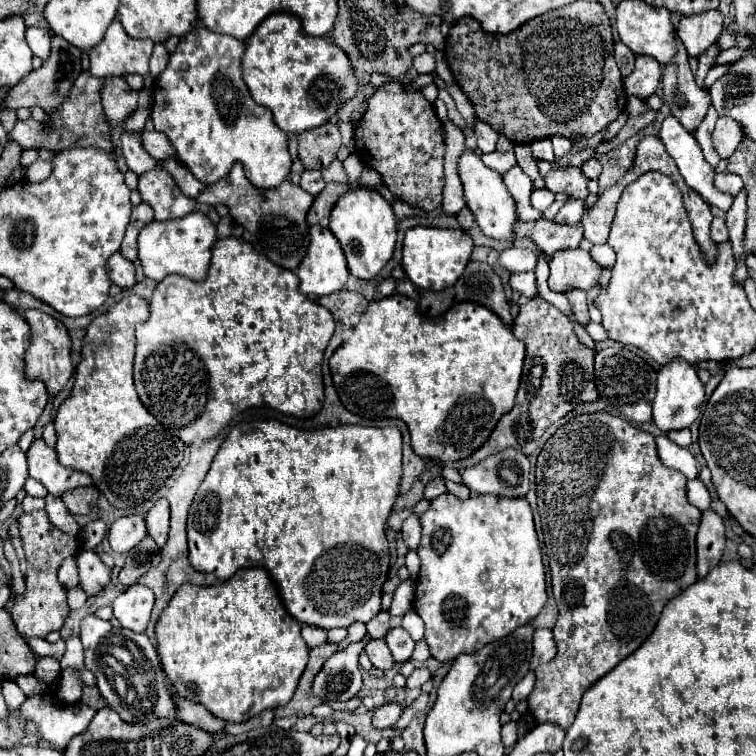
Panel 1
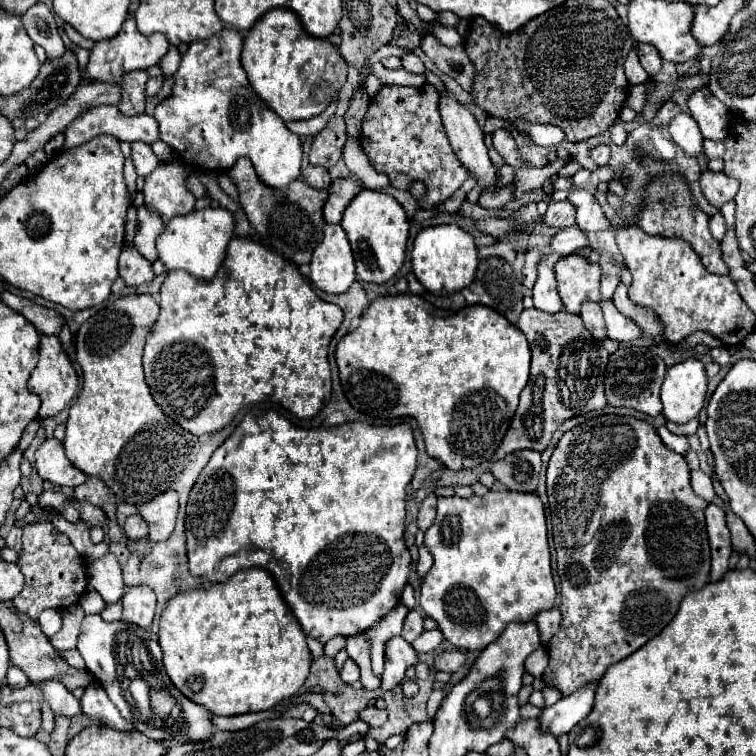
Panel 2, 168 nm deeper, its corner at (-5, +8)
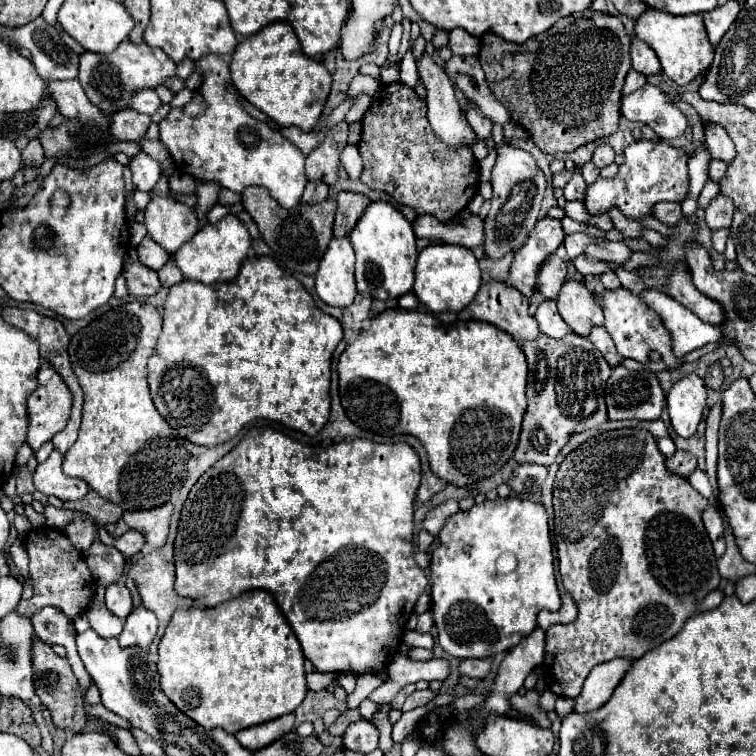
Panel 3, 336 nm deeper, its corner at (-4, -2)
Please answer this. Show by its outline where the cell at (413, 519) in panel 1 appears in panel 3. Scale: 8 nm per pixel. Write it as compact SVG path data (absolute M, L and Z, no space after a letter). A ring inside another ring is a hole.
M448 500L448 502L444 502L444 504L432 508L432 510L426 514L422 526L424 526L430 534L438 536L440 528L444 528L444 524L448 522L450 516L454 516L454 512L460 512L460 506L458 506L456 500Z

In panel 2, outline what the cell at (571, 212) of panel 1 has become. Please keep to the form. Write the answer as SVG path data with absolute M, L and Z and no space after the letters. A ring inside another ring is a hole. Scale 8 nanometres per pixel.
M563 200L563 202L551 202L545 216L543 216L543 222L547 226L557 226L557 228L567 228L567 226L575 226L575 214L577 214L577 208L569 202L569 200Z

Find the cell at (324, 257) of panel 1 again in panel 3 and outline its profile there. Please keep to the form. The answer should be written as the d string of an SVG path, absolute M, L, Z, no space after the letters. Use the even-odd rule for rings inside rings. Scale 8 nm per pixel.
M332 238L316 272L316 292L330 306L350 306L356 298L354 252L348 238Z

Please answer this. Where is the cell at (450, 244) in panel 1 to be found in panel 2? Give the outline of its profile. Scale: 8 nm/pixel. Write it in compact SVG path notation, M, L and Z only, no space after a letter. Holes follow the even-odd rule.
M439 224L423 228L415 240L411 250L411 264L417 280L433 294L453 294L471 284L479 258L473 236L459 228L457 224Z

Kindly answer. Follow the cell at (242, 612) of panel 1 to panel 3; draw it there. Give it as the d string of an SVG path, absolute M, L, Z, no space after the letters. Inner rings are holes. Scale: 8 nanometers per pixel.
M264 590L246 592L210 610L202 610L198 606L176 610L158 646L158 678L160 690L166 692L180 712L202 728L222 728L228 734L290 714L306 696L304 654L300 642L296 640L276 600Z

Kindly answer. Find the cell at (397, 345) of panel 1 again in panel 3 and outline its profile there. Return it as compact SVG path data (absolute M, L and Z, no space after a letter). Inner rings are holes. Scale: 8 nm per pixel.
M386 310L372 318L370 328L342 352L338 376L348 418L364 428L378 428L384 436L416 436L428 452L432 472L444 482L476 484L496 474L514 456L527 407L528 365L520 344L492 324L478 320L446 324L428 312Z

